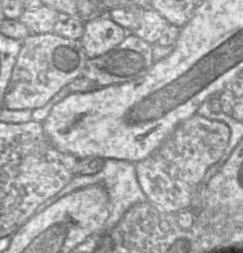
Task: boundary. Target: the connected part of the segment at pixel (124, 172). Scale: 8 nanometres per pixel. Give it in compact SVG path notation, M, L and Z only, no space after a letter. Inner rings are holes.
M105 159L103 168L93 175L75 175L72 180L62 188L56 195L47 199L41 203L36 209L35 214L42 212L47 207L52 205L58 199L70 194L73 191L88 187L90 185L99 184L103 186L109 197L109 217L107 218L103 230L102 236L108 235L108 233L117 225L122 216L135 204L147 201L147 197L144 194L136 176L136 163L132 163L125 160L117 159Z

